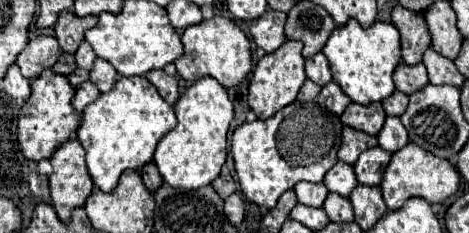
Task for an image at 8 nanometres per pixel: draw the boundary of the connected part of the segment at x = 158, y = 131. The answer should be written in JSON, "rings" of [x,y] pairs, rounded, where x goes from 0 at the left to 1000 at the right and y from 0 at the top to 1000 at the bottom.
{"rings":[[[258,326],[237,395],[215,403],[173,489],[164,601],[186,644],[186,730],[198,790],[220,824],[237,824],[262,730],[296,730],[326,678],[335,609],[373,532],[369,455],[339,412],[335,378],[309,326]]]}

